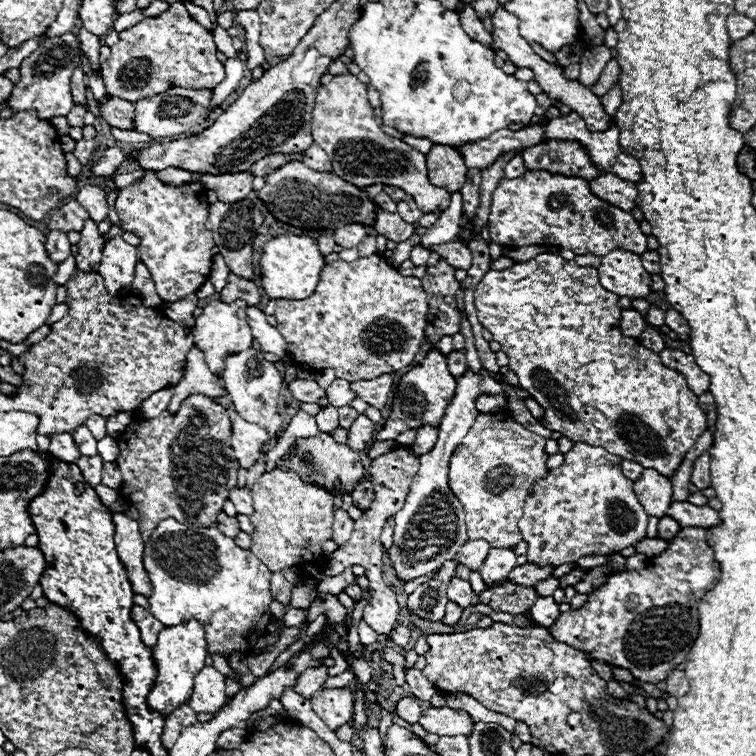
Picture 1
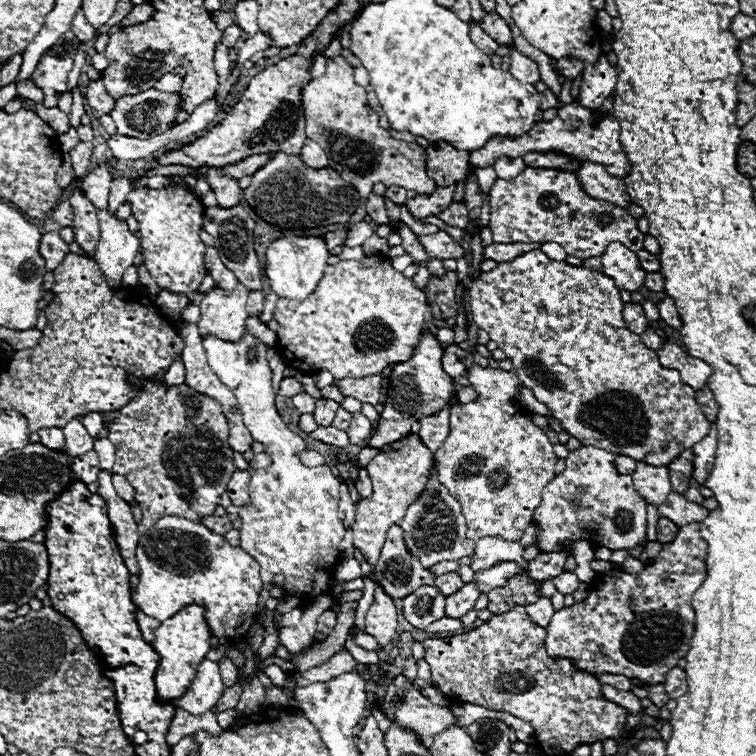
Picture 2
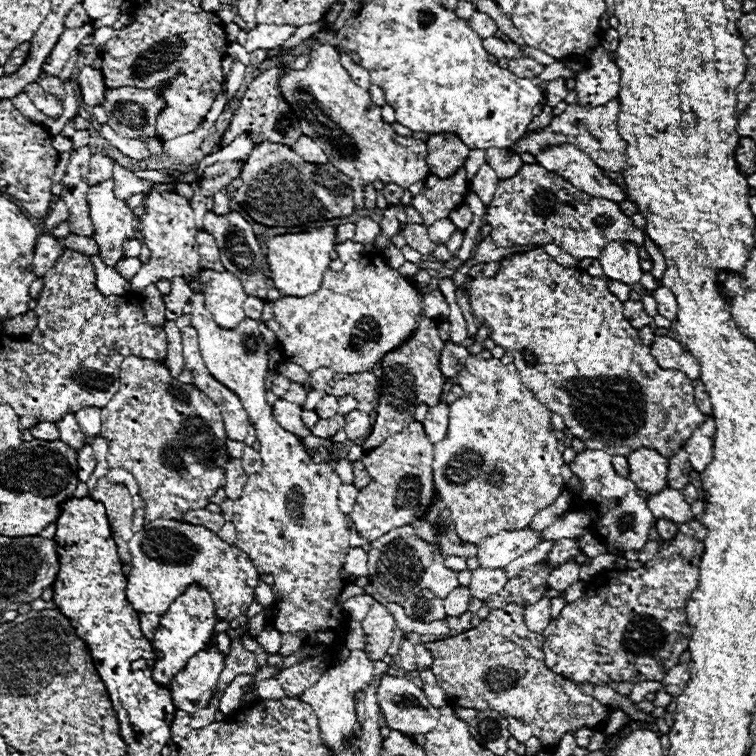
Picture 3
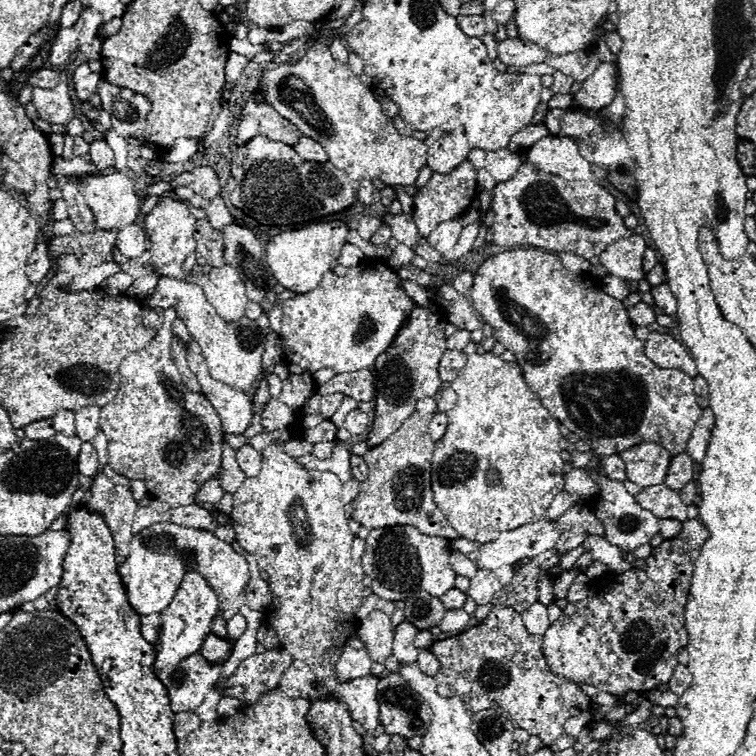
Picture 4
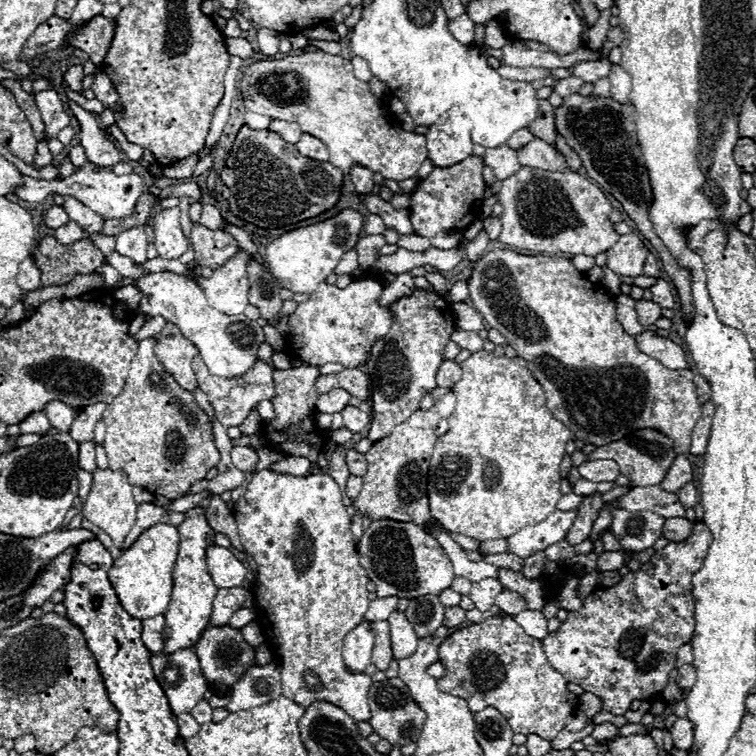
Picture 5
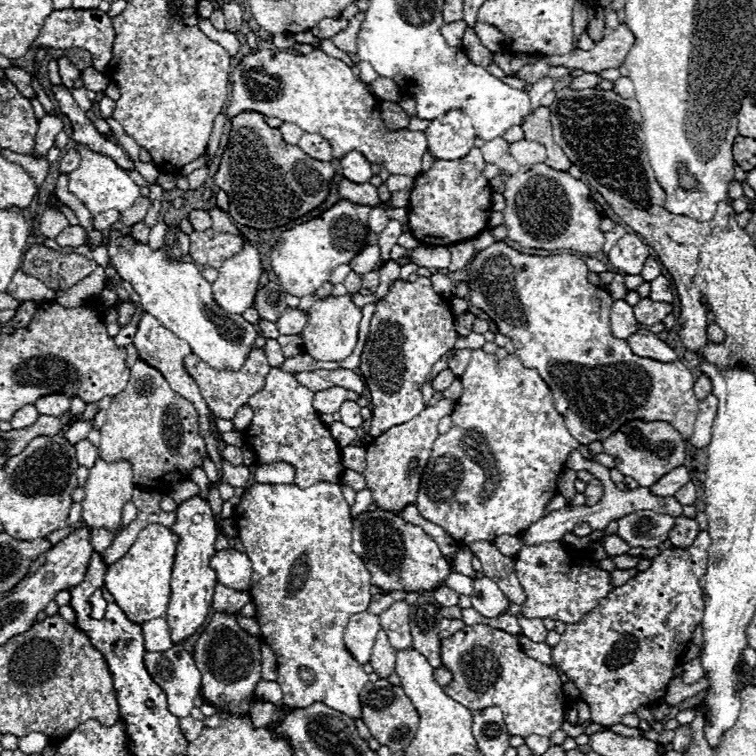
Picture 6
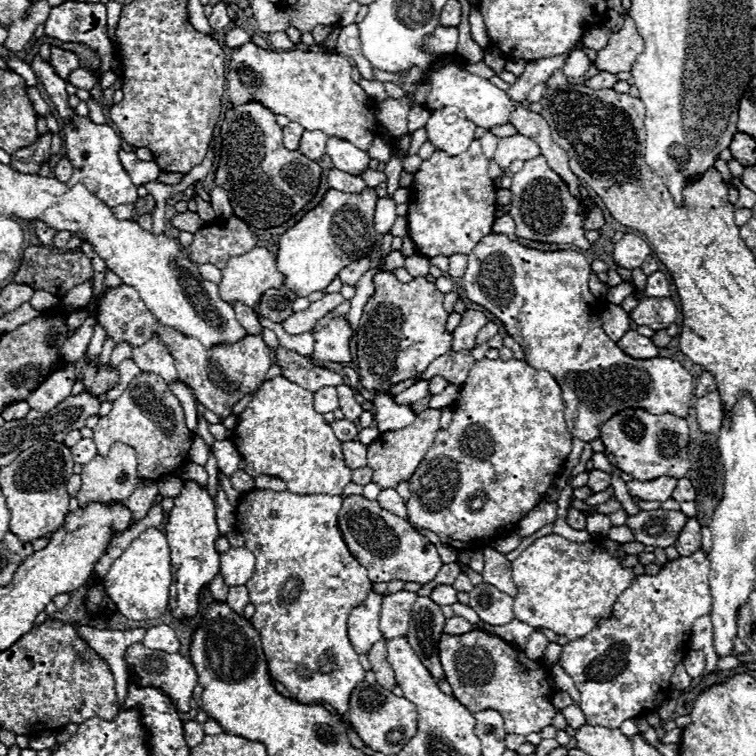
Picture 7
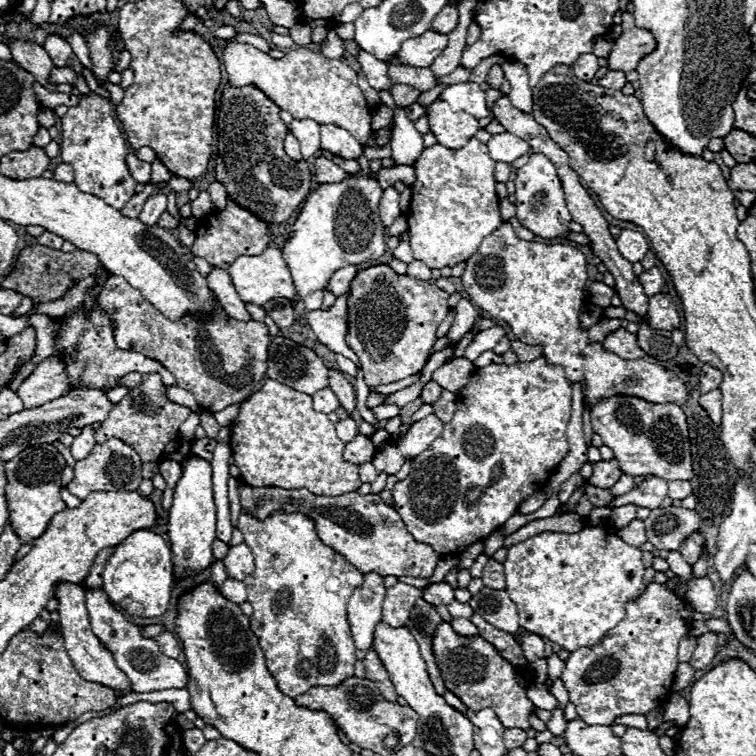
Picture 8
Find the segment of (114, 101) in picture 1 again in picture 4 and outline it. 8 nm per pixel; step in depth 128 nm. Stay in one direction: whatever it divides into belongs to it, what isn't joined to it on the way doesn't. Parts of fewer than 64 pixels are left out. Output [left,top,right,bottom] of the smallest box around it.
[72,62,100,100]

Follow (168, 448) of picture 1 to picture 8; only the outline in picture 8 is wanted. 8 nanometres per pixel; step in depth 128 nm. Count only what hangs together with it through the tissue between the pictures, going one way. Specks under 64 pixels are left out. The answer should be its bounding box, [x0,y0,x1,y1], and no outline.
[94,374,190,462]

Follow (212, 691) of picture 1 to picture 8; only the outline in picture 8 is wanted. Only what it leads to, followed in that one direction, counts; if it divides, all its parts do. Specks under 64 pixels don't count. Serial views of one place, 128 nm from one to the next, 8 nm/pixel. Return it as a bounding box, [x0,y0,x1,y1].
[86,590,188,692]

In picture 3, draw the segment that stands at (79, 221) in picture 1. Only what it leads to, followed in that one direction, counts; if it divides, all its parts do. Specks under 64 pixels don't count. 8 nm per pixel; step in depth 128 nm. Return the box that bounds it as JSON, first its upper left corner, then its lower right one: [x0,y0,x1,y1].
[44,200,68,232]

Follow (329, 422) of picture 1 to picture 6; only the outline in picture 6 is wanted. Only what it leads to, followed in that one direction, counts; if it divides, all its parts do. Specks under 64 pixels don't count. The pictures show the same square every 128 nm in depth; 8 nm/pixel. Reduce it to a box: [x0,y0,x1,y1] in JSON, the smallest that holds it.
[314,386,359,414]

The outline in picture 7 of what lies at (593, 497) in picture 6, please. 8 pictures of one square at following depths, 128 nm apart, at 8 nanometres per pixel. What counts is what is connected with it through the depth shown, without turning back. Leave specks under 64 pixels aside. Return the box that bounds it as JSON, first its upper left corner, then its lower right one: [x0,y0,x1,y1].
[588,470,610,494]

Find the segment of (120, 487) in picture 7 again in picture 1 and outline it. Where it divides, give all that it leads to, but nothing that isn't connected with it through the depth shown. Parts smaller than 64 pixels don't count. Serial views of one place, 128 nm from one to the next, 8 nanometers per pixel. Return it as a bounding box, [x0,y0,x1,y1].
[102,462,152,598]

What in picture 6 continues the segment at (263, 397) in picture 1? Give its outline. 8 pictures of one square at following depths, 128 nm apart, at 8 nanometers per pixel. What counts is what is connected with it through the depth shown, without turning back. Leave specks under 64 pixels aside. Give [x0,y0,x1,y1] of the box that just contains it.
[106,230,370,718]

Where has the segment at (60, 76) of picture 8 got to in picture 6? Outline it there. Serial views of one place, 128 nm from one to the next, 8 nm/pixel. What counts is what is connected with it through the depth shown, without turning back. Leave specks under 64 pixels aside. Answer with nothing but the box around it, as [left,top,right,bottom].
[82,68,110,92]

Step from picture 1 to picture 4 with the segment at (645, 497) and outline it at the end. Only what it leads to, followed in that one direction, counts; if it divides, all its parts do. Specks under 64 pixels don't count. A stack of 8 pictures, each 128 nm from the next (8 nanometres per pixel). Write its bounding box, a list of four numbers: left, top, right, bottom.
[620,440,672,486]

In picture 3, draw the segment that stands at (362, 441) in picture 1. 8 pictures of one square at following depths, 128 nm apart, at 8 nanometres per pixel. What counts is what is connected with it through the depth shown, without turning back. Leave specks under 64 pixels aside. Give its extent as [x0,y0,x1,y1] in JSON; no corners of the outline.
[346,410,372,440]

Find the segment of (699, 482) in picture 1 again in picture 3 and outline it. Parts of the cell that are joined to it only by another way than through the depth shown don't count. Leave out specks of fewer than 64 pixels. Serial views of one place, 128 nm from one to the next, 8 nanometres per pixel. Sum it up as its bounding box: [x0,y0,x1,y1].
[684,416,716,472]

